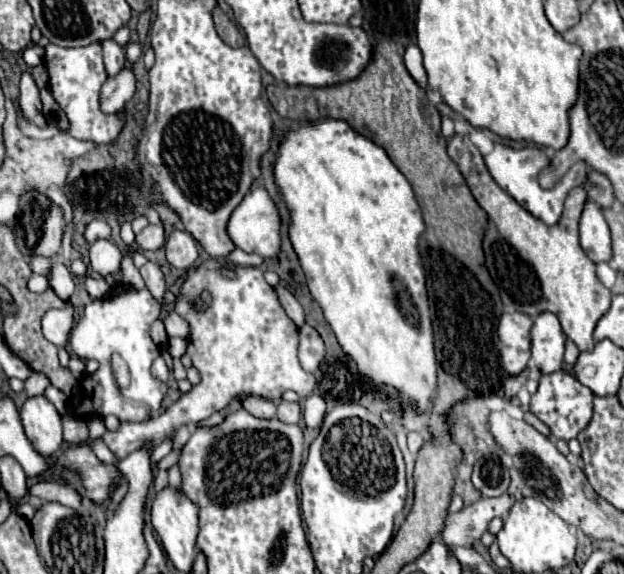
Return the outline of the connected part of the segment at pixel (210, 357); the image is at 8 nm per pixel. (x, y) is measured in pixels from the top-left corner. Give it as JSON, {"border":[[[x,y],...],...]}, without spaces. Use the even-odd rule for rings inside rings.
{"border":[[[210,259],[198,269],[194,269],[182,285],[182,301],[176,303],[176,313],[182,315],[190,325],[188,335],[188,355],[194,367],[200,371],[200,385],[192,387],[182,395],[166,413],[152,417],[142,423],[120,423],[116,431],[104,433],[104,443],[120,461],[130,451],[138,449],[144,441],[154,443],[154,447],[164,439],[172,437],[176,429],[184,423],[196,423],[210,417],[218,405],[224,409],[232,399],[242,395],[258,395],[264,399],[280,399],[284,391],[292,389],[306,399],[316,385],[312,373],[306,373],[296,357],[298,349],[298,327],[284,313],[276,299],[274,289],[264,281],[264,275],[256,267],[236,267],[238,277],[226,279],[220,275],[220,267],[226,263]],[[208,291],[212,295],[212,305],[204,313],[196,313],[190,299]]]}

